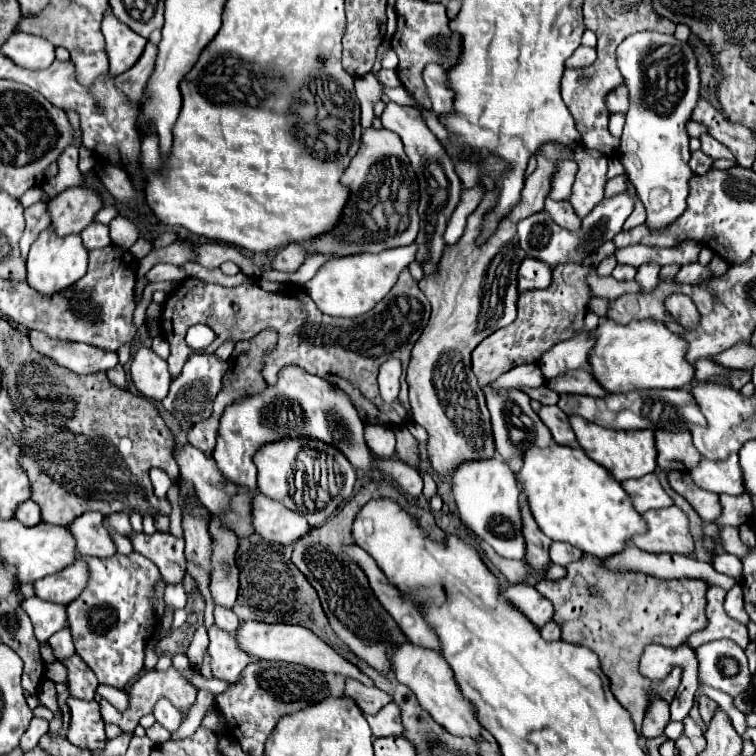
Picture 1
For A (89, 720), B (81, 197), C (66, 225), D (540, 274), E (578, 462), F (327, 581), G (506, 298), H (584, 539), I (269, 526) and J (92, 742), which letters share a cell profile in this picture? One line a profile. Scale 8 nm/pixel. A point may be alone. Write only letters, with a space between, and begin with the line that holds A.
A J
B C
D
E H
F
G
I

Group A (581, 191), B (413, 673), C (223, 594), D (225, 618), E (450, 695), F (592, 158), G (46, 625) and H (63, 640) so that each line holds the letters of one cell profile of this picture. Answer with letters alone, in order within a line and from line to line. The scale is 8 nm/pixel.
A F
B E
C
D
G
H

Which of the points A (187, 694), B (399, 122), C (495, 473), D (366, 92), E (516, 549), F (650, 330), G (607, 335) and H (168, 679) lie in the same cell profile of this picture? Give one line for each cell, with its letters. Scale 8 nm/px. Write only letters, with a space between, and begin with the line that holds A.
A H
B
C E
D
F G

